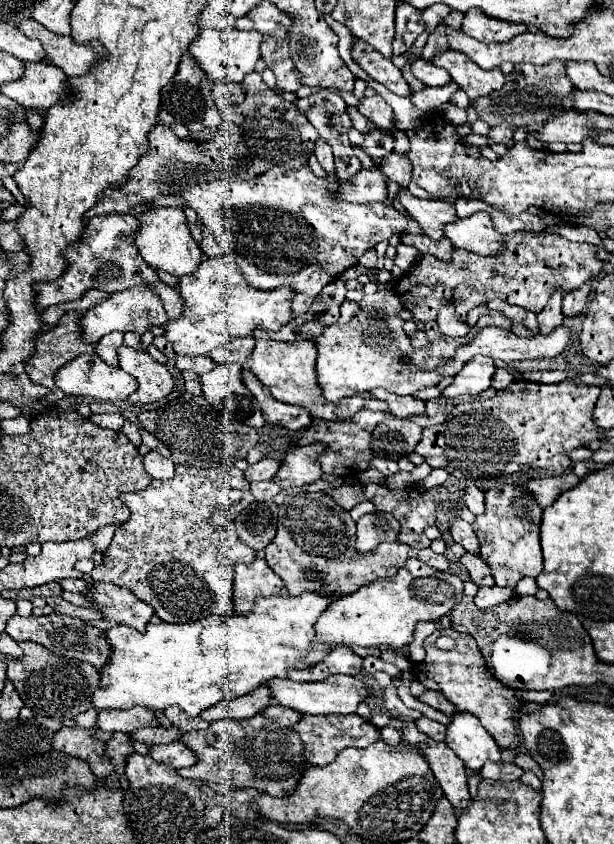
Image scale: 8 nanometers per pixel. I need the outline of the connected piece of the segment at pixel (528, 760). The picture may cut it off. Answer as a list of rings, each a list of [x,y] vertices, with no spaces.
[[[517,754],[517,758],[515,758],[515,764],[519,766],[519,768],[523,768],[523,770],[531,770],[539,780],[543,780],[543,772],[541,772],[541,768],[539,768],[539,764],[531,758],[531,756],[527,756],[527,754]]]

